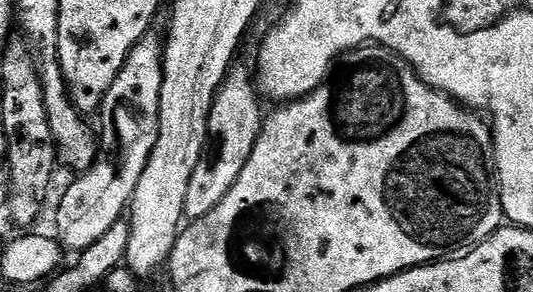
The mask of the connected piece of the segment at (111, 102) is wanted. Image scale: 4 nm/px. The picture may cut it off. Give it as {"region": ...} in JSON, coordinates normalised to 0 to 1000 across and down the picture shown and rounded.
{"region":[[[274,116],[274,123],[250,161],[231,240],[208,281],[195,342],[189,349],[186,401],[186,517],[182,551],[167,586],[146,599],[144,620],[114,671],[114,702],[107,712],[107,795],[103,818],[116,853],[150,870],[159,849],[171,842],[189,805],[206,788],[218,753],[229,750],[238,702],[253,664],[253,637],[261,637],[261,610],[268,610],[268,582],[276,582],[276,541],[283,541],[283,514],[291,514],[291,486],[298,473],[298,336],[306,295],[306,137],[298,120]]]}

